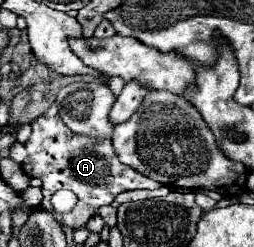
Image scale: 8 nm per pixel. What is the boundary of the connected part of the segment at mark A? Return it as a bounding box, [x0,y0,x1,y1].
[23,103,161,229]

